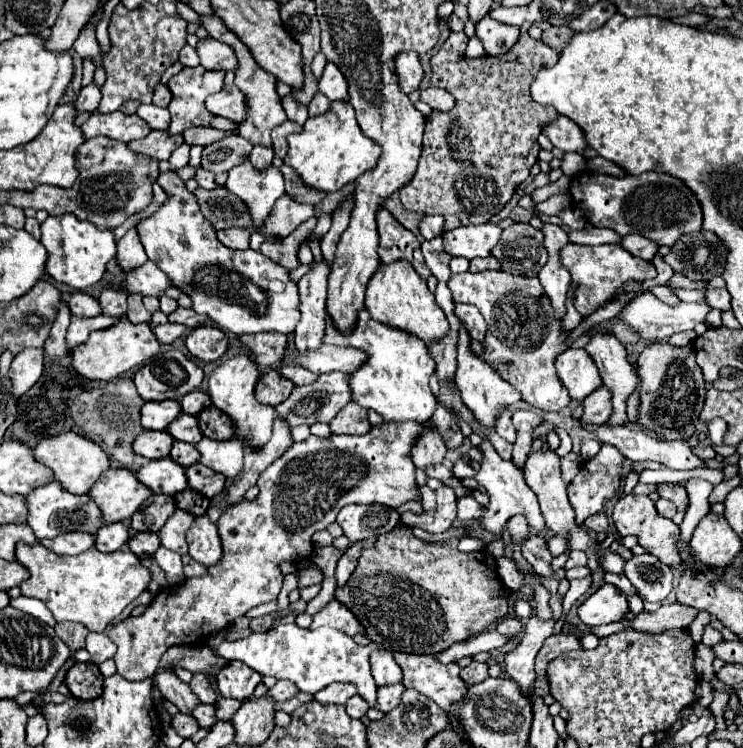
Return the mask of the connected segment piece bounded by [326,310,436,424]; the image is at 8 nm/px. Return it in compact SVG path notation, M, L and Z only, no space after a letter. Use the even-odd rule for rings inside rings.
M368 310L358 312L358 330L350 334L350 338L342 338L338 330L332 330L330 320L326 328L326 344L354 346L362 348L370 360L362 370L350 374L350 386L354 386L354 402L378 412L386 422L402 424L406 420L426 422L436 410L436 396L430 390L430 376L436 372L436 364L428 354L428 348L420 338L408 336L402 330L390 330L390 326L382 326L374 322Z

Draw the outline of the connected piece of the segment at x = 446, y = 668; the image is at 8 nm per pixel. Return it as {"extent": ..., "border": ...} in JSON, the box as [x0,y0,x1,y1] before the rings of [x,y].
{"extent":[392,652,468,712],"border":[[[392,652],[392,656],[402,668],[402,684],[428,696],[444,712],[450,712],[452,704],[462,702],[466,698],[468,684],[460,678],[462,668],[458,662],[444,664],[438,656],[420,656],[404,652]]]}

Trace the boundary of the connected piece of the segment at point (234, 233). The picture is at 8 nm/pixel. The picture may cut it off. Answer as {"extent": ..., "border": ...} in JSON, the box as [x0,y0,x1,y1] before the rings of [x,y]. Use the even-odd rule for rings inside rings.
{"extent":[218,228,250,248],"border":[[[224,228],[218,232],[218,240],[228,248],[250,248],[250,232],[246,228]]]}

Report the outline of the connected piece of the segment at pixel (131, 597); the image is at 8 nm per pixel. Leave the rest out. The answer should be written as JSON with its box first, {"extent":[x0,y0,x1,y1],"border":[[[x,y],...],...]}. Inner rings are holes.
{"extent":[16,542,150,632],"border":[[[18,542],[16,560],[30,570],[30,578],[20,584],[24,596],[42,600],[58,622],[78,622],[92,632],[104,632],[150,584],[150,570],[128,548],[112,554],[88,550],[78,556],[58,556],[40,542],[32,546]]]}

